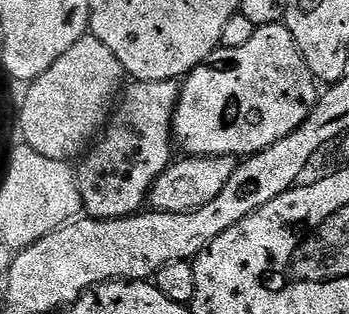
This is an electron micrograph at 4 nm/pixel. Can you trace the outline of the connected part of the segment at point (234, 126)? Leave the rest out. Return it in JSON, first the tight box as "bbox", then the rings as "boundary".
{"bbox":[173,24,319,160],"boundary":[[[283,24],[259,26],[255,36],[251,36],[251,41],[247,44],[243,44],[240,48],[227,48],[226,50],[218,48],[204,64],[195,67],[187,75],[181,86],[181,98],[177,101],[177,111],[173,117],[173,136],[176,145],[180,149],[182,146],[185,149],[182,151],[186,155],[200,156],[202,154],[210,154],[211,156],[227,156],[228,158],[244,160],[251,154],[263,152],[263,148],[271,148],[271,144],[283,140],[283,136],[291,136],[291,132],[295,132],[295,128],[299,128],[303,124],[303,120],[307,120],[307,116],[313,111],[313,105],[317,103],[318,97],[319,83],[313,77],[311,68],[307,68],[307,60],[303,60],[303,56],[299,52],[299,48],[295,44],[295,40],[288,28]]]}

